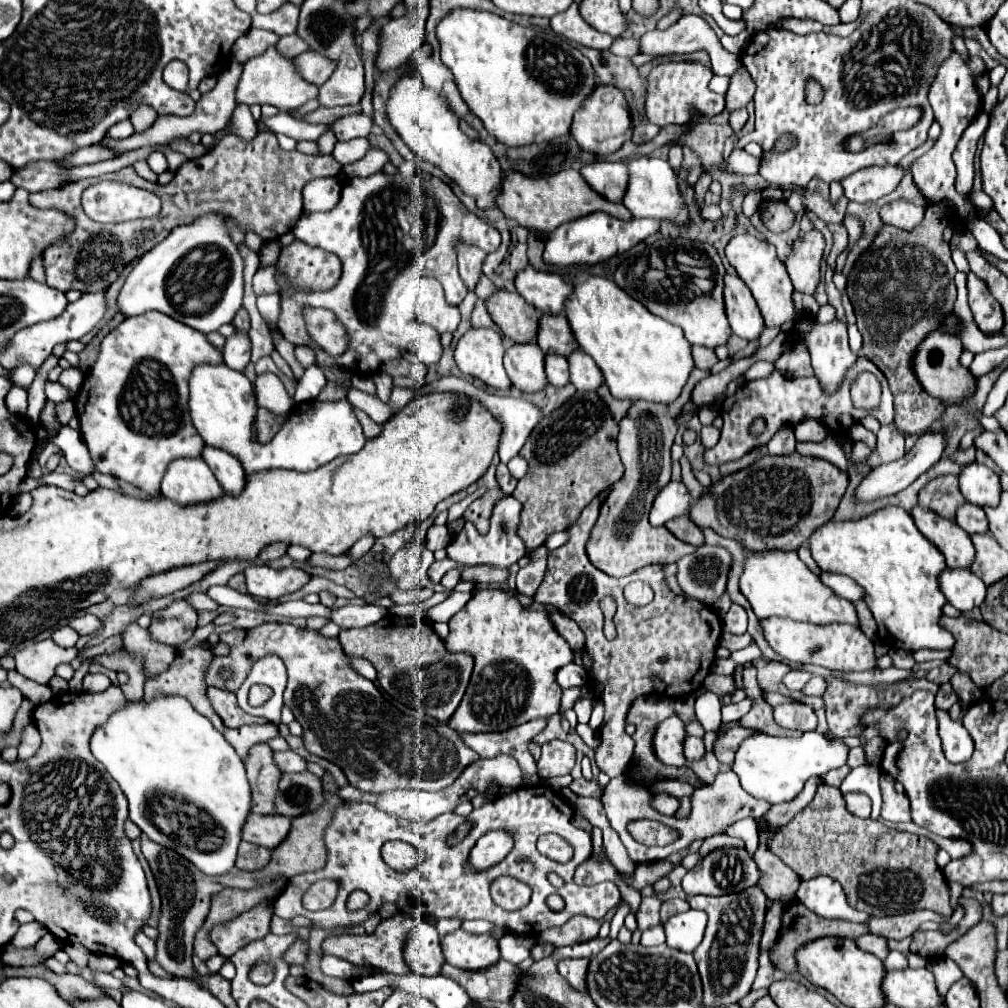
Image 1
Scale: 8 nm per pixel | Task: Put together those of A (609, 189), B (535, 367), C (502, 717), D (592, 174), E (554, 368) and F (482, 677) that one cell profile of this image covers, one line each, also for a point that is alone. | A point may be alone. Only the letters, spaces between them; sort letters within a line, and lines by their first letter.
A D
B
C F
E

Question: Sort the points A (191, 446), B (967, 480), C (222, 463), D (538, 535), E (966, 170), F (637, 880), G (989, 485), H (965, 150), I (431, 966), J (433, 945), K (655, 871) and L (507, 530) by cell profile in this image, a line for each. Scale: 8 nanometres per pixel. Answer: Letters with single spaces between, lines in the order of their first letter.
A
B G
C
D
E H
F K
I J
L

